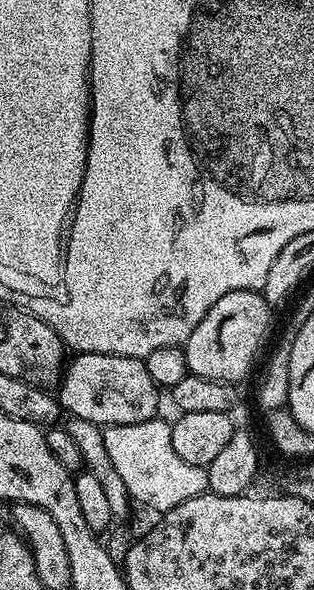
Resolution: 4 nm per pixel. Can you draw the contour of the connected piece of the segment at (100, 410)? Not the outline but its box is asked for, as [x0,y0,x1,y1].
[56,352,160,428]

